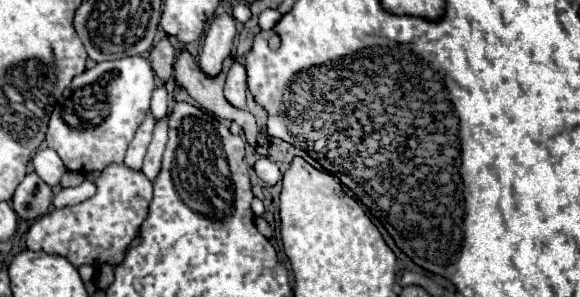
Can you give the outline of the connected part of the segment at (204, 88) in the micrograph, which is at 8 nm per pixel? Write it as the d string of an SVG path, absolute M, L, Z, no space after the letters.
M180 49L178 57L176 57L176 61L174 61L174 79L176 79L176 83L180 83L180 85L188 91L188 95L190 95L192 99L196 99L196 101L202 105L202 109L214 113L214 115L220 117L220 119L236 121L236 123L244 129L244 133L246 133L246 141L248 141L250 145L254 145L256 151L258 151L260 155L268 155L268 151L256 143L258 127L256 127L256 119L254 119L254 115L252 115L250 111L244 111L244 109L236 109L236 107L232 107L232 105L224 99L222 87L224 87L224 79L226 79L226 75L228 75L228 67L230 67L230 63L232 63L232 57L224 61L224 67L222 67L222 71L220 71L216 77L210 77L210 75L206 75L206 73L198 67L198 63L196 63L196 59L190 55L190 51Z

